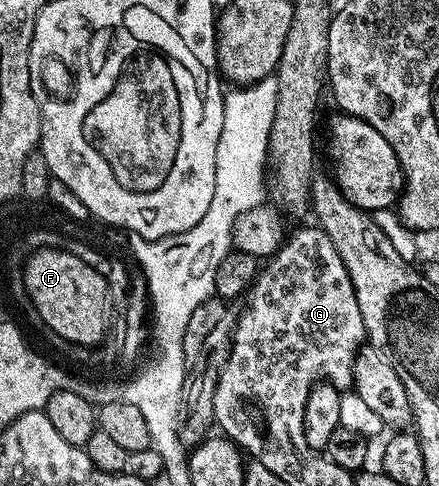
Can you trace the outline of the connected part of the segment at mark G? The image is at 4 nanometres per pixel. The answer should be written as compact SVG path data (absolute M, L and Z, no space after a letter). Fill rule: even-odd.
M317 225L305 227L288 236L282 243L280 251L264 264L263 270L251 284L248 292L249 304L243 307L238 317L237 326L233 330L233 341L230 345L230 353L221 366L221 374L218 377L217 387L214 389L213 418L216 426L221 426L220 431L226 438L233 440L242 452L250 460L257 460L271 469L272 467L313 467L313 463L319 459L318 452L305 446L305 426L303 425L303 409L307 405L309 390L314 383L325 380L333 384L338 391L345 393L353 387L353 366L357 360L357 353L361 350L367 339L367 332L363 325L363 313L359 313L359 301L355 301L355 289L351 285L351 277L344 267L343 259L336 252L335 245L325 231Z

